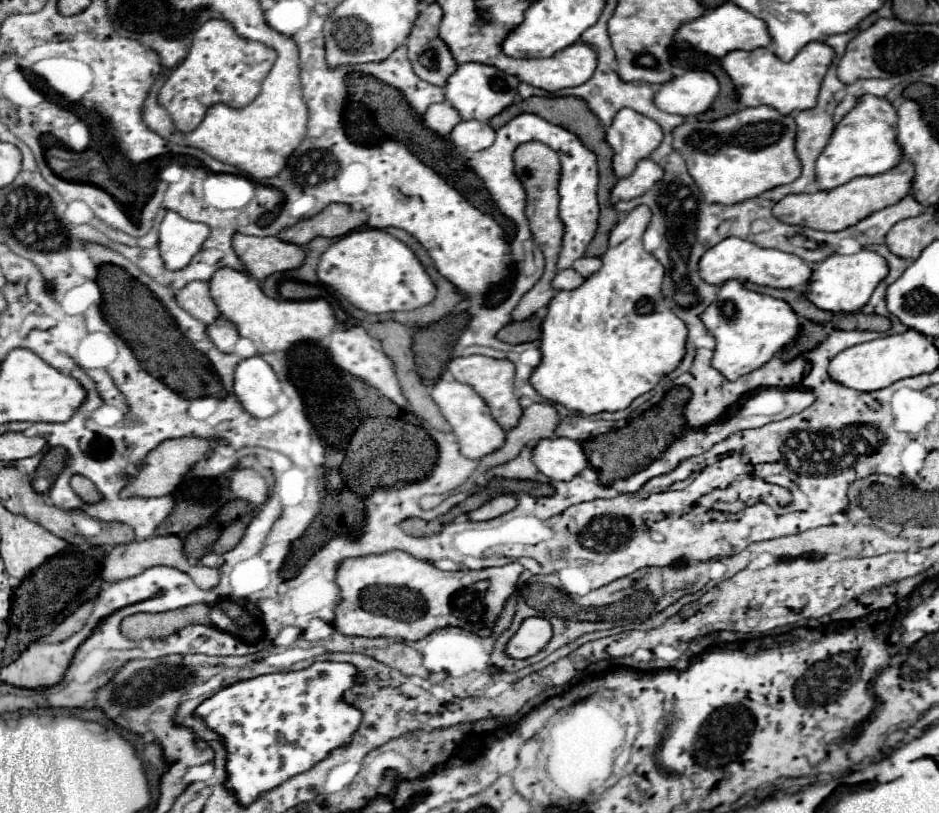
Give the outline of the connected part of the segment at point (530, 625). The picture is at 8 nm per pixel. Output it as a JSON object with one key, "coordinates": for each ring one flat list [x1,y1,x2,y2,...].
{"coordinates":[[531,617,521,623,517,633,509,639,505,653,513,659,527,659,539,653,551,639,553,627,543,617]]}

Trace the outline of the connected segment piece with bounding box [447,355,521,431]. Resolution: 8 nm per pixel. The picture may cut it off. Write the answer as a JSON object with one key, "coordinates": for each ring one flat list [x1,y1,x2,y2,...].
{"coordinates":[[469,355,469,357,457,357,447,365,449,373,461,381,467,383,475,389,475,393,485,401,489,407,493,419,507,431,515,421,519,421,521,405,519,399,513,393,513,377,515,377,515,365,507,359,493,359,493,357,483,357,483,355]]}

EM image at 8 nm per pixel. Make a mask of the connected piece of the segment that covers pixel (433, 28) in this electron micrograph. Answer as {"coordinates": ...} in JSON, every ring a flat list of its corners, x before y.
{"coordinates":[[437,3,427,5,413,25,413,39,411,33,407,37,409,47,409,61,415,73,433,85,443,87,447,77,457,69,451,53,443,43,439,43,439,21,443,11]]}

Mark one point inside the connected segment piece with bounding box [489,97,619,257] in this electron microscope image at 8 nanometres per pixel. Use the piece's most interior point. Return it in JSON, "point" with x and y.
{"point":[569,112]}

